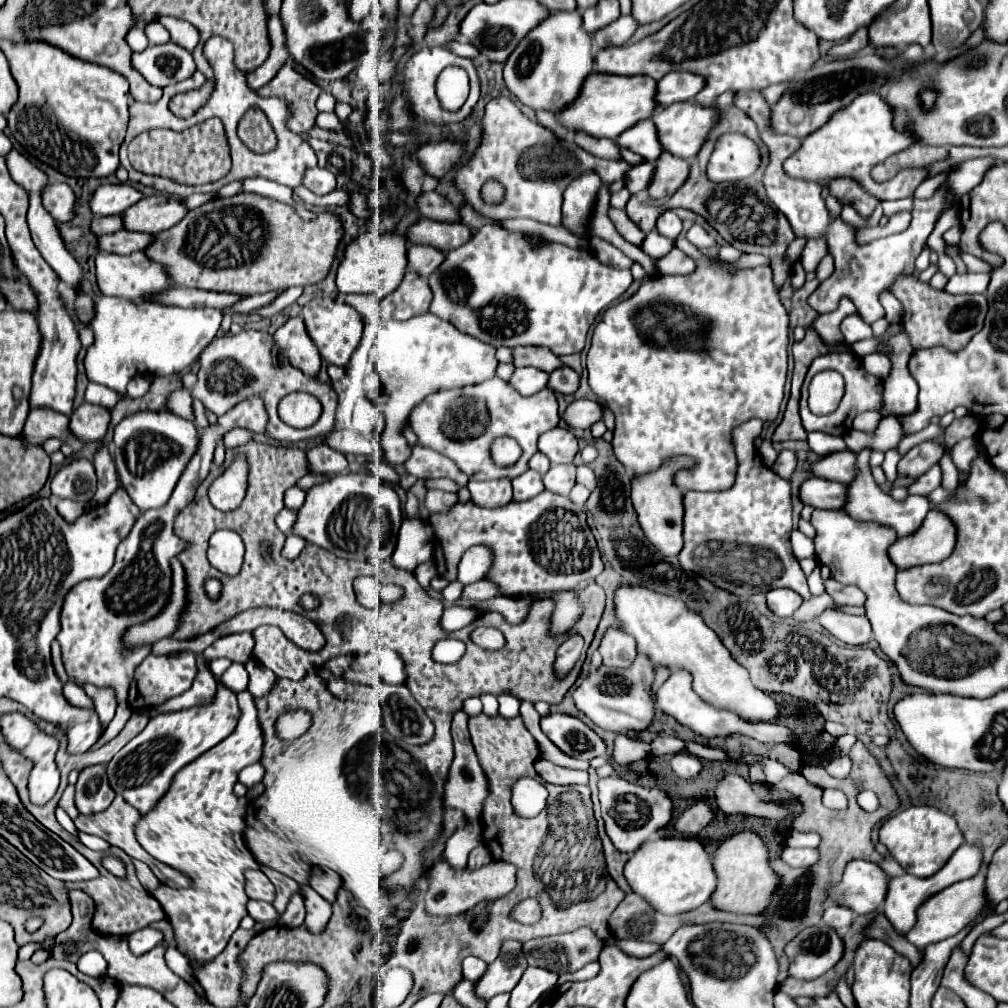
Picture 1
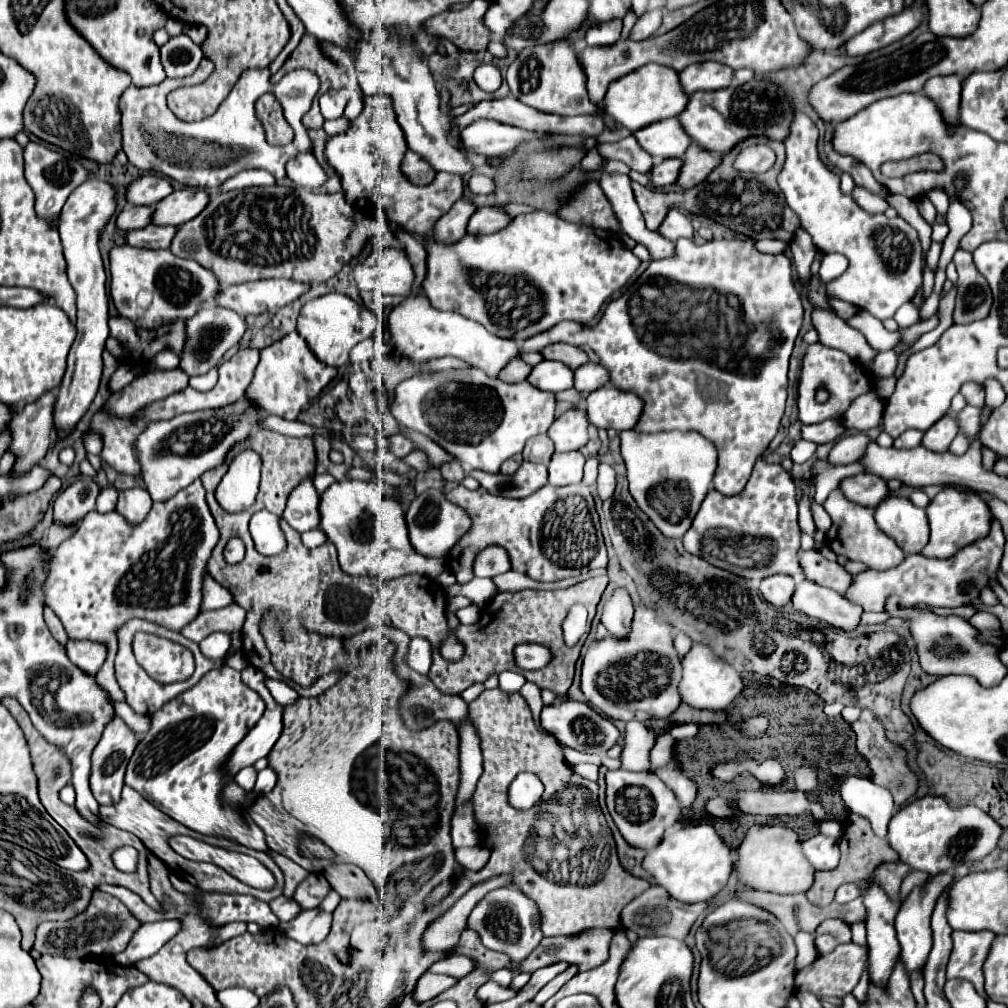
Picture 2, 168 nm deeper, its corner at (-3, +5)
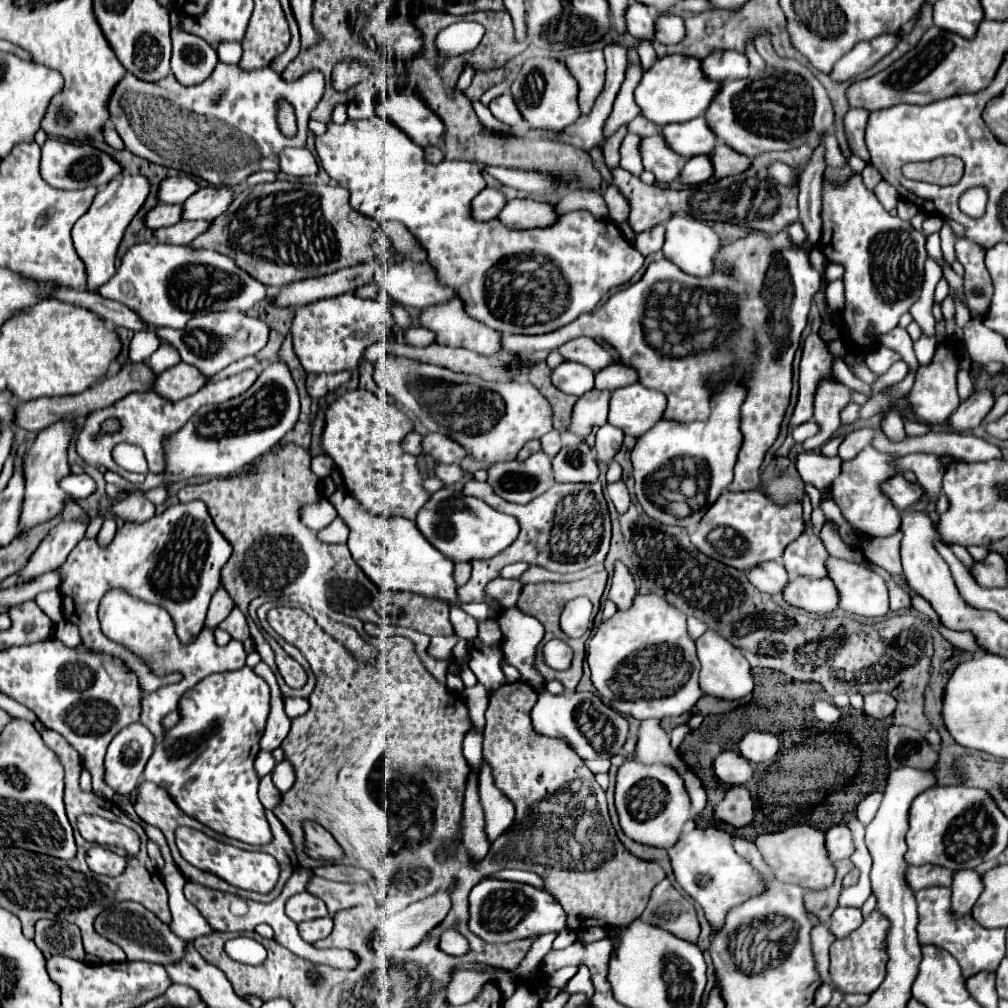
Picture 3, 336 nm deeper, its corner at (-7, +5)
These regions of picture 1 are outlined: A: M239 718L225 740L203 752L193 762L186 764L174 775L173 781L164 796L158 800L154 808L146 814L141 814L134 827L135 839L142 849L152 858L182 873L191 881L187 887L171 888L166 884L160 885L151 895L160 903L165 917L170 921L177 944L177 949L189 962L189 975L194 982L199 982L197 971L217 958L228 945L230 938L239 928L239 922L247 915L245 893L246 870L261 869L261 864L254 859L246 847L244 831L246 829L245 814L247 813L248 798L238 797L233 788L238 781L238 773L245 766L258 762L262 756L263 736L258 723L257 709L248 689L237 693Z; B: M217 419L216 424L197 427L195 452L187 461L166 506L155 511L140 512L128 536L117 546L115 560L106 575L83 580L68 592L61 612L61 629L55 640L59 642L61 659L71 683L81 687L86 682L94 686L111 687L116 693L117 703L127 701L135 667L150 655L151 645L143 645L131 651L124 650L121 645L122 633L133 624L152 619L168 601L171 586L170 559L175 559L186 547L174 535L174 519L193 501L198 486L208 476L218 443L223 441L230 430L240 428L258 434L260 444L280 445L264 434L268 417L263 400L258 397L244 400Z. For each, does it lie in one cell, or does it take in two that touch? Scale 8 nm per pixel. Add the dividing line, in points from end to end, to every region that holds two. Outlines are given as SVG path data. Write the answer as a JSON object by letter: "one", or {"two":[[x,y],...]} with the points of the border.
{"A":"one","B":"one"}

